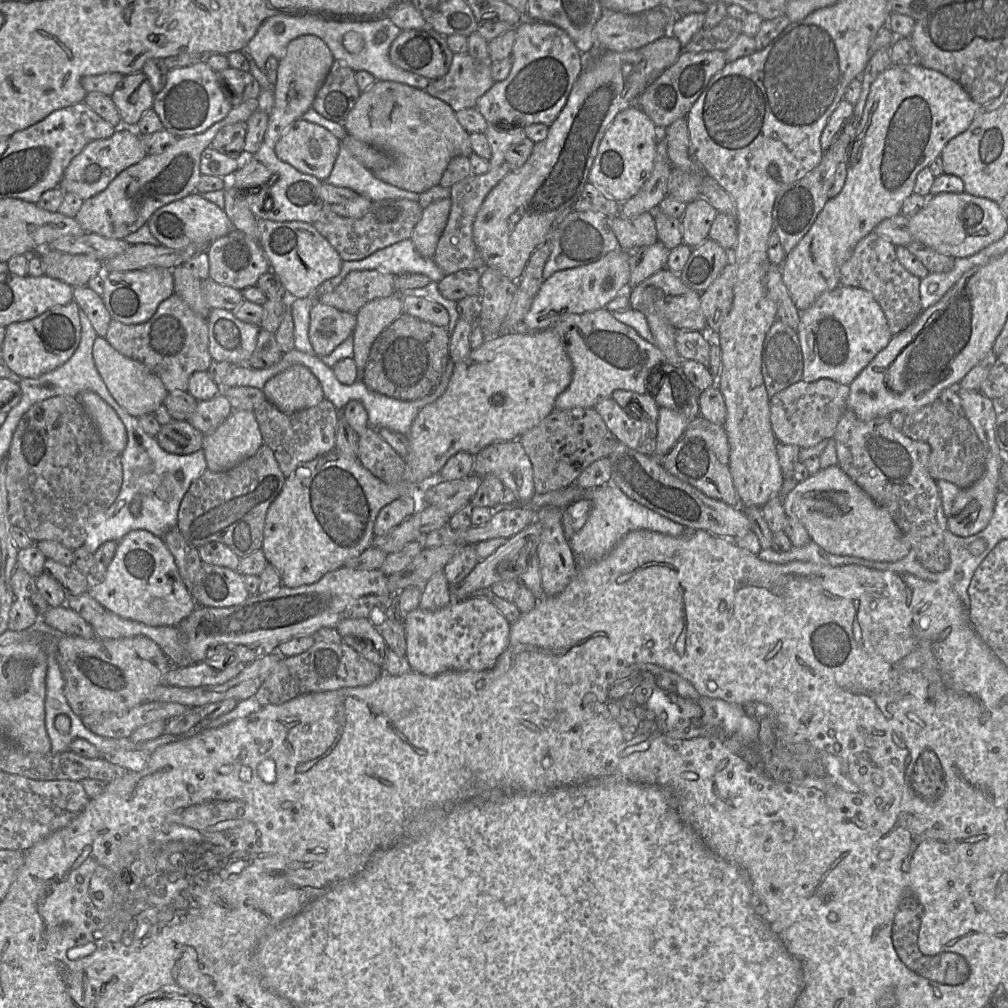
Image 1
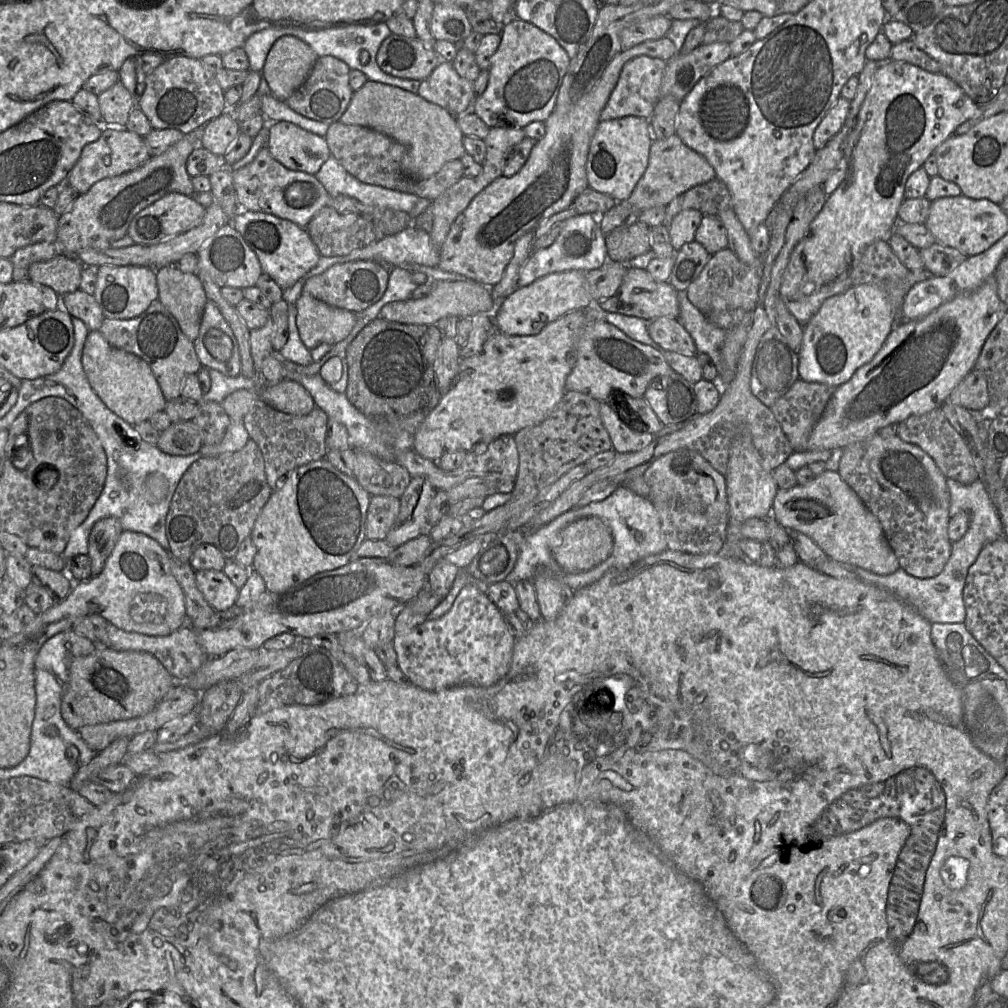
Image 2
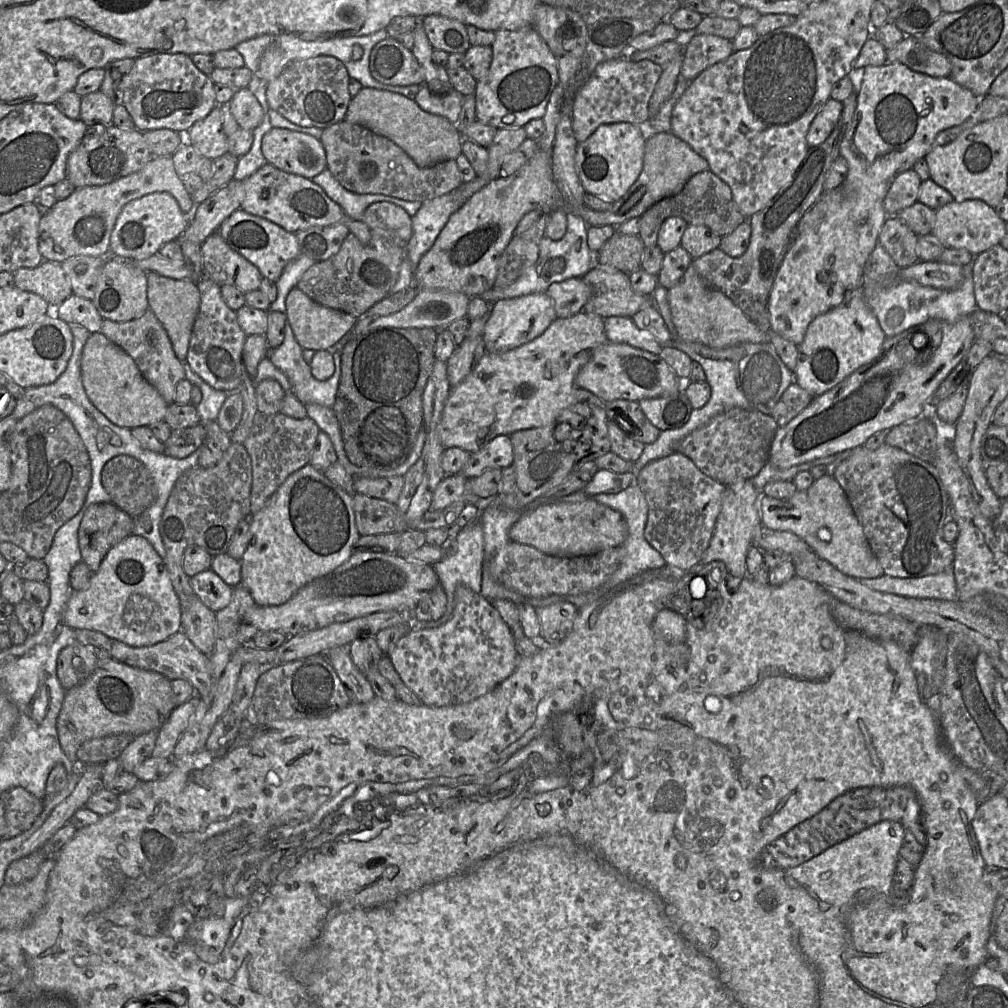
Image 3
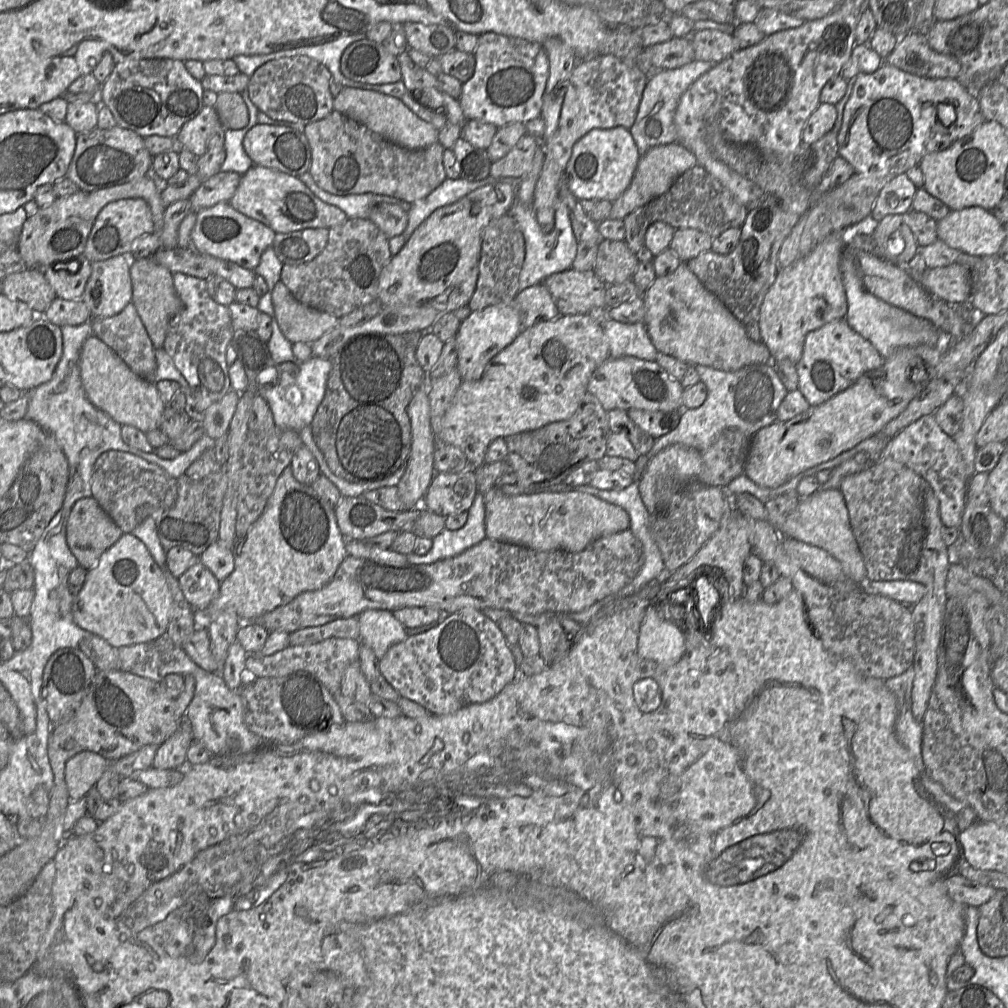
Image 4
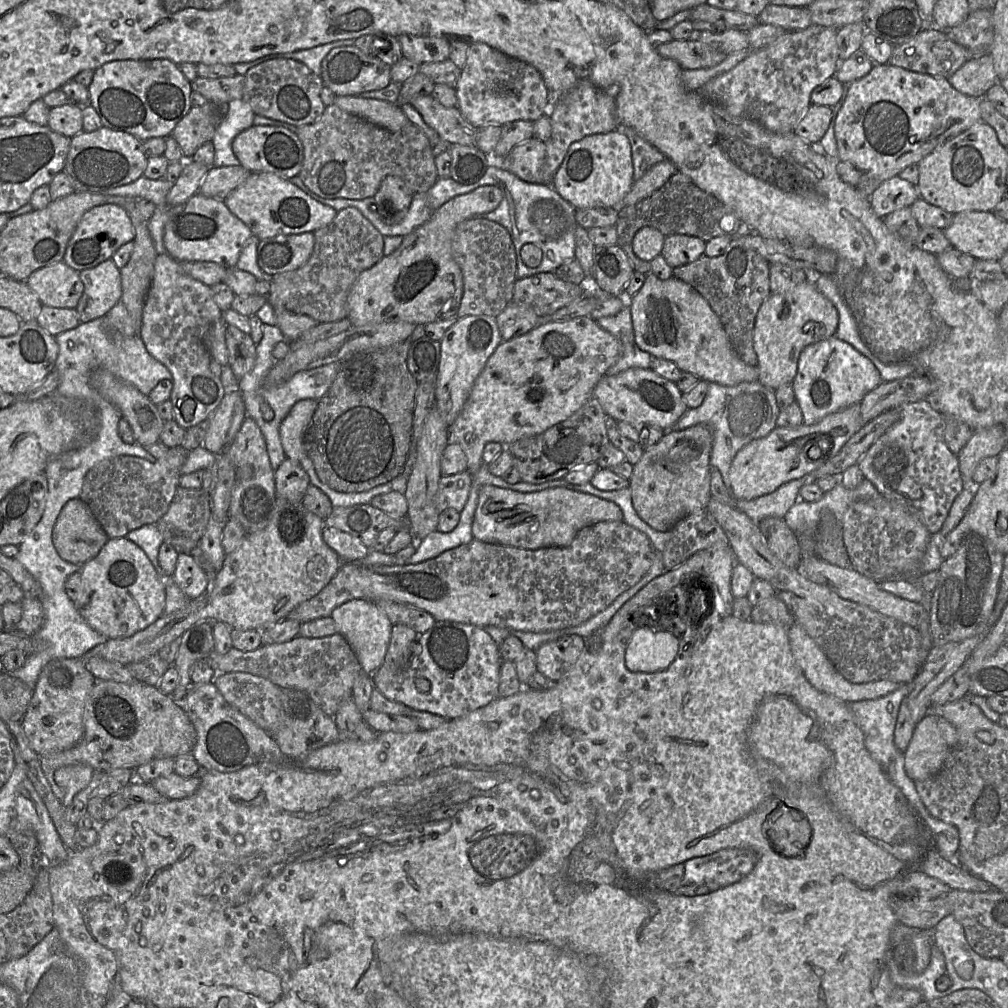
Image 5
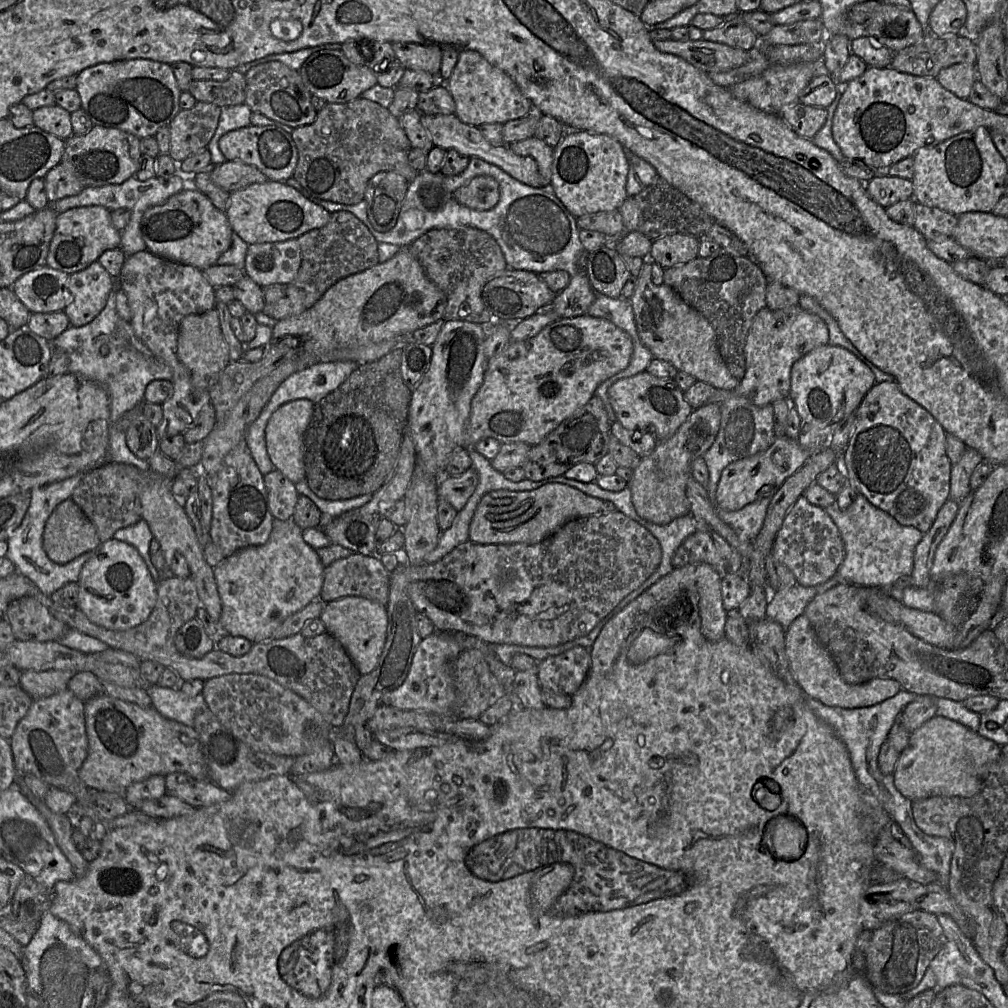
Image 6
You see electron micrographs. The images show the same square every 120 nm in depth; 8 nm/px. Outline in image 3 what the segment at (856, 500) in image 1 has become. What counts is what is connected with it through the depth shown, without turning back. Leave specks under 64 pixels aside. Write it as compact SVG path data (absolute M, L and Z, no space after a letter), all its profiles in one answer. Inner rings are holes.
M825 474L816 479L808 489L797 490L789 499L775 499L761 495L759 512L763 526L794 533L820 558L843 574L855 579L883 576L883 568L869 546L863 527L845 491L834 476Z

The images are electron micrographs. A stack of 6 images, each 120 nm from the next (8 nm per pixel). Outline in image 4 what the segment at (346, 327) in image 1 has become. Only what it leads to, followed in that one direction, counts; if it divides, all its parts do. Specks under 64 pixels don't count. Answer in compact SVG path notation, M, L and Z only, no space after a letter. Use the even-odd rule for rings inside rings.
M280 280L272 290L272 303L274 320L291 343L311 344L339 323L339 318L296 300Z

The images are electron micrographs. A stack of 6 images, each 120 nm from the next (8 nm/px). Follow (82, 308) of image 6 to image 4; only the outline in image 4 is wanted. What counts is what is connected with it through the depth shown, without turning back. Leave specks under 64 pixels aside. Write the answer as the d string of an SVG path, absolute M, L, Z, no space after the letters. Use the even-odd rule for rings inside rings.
M119 255L92 263L91 276L85 286L81 300L89 308L92 317L111 317L120 313L132 300L129 255Z

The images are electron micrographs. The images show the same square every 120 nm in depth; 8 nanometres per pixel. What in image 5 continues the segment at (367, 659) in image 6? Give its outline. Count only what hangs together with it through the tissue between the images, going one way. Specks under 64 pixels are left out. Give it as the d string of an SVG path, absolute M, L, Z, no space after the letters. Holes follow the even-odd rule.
M353 599L335 608L330 617L350 644L367 674L373 674L383 663L391 637L393 624L387 615L371 600Z

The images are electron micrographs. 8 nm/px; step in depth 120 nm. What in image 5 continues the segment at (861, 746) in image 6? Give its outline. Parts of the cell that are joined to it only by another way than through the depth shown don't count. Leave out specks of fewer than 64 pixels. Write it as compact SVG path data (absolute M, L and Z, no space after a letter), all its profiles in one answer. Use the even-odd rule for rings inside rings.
M901 684L895 691L870 700L863 700L858 702L848 702L855 722L864 734L864 742L867 750L874 760L876 760L888 778L902 791L911 806L916 806L919 813L927 811L923 805L916 789L916 784L912 781L904 769L904 753L899 751L894 744L894 729L900 709L900 705L906 695L908 694L908 685Z

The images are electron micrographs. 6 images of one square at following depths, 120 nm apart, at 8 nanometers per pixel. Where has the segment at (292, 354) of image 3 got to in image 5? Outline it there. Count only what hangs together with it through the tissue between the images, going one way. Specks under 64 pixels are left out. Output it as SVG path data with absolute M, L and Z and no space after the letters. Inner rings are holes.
M263 323L262 332L263 332L263 337L261 341L257 343L257 347L256 347L257 357L256 357L255 365L253 369L240 380L239 390L245 404L246 417L252 418L259 426L265 439L271 467L272 469L276 470L286 458L283 446L281 444L280 433L279 433L280 425L282 421L287 416L287 414L289 413L293 405L298 401L305 400L305 399L312 399L312 400L318 401L321 397L324 396L324 394L328 391L328 389L332 385L340 369L340 362L334 362L314 369L300 371L300 372L297 372L294 376L292 376L288 381L286 381L285 383L279 386L275 386L275 387L267 386L265 384L266 376L270 371L270 369L279 361L273 357L272 351L277 343L285 341L286 338L277 325L272 326L272 325Z

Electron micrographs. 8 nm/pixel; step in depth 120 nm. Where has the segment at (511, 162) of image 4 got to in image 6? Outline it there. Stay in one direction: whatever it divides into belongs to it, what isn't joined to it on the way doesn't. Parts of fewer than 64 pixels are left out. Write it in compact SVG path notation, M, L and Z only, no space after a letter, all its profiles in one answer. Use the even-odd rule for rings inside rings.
M533 136L523 141L506 144L516 155L533 158L543 179L542 188L550 188L554 150L543 140Z

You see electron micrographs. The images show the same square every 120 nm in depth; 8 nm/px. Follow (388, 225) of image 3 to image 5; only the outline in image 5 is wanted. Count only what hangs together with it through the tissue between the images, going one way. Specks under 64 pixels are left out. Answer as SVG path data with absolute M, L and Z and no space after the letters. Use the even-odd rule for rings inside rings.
M386 176L380 183L379 189L373 196L376 201L390 201L393 207L393 215L386 218L385 223L399 223L405 216L410 206L413 193L405 182L397 176ZM345 208L337 212L326 226L314 231L315 243L308 261L300 268L272 276L267 302L275 310L287 310L295 314L307 315L319 323L347 318L347 298L358 276L383 257L384 236L355 208Z

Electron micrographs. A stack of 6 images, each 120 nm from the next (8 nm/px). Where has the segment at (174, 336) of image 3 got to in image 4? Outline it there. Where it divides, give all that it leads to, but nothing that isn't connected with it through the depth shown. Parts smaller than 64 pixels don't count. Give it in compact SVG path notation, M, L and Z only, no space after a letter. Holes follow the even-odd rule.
M152 256L132 261L130 277L133 291L131 303L135 306L155 349L163 349L169 323L182 308L174 287L173 273L158 264Z

